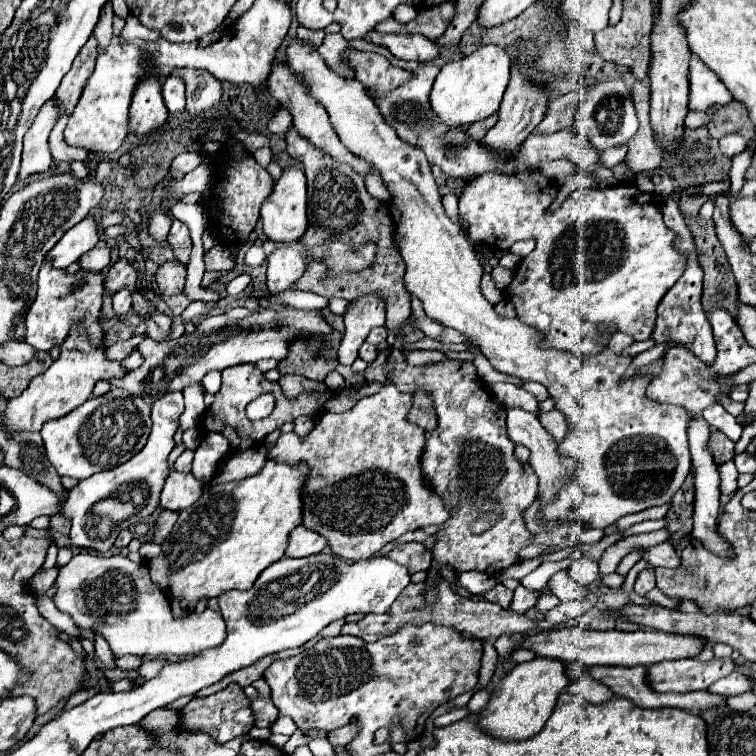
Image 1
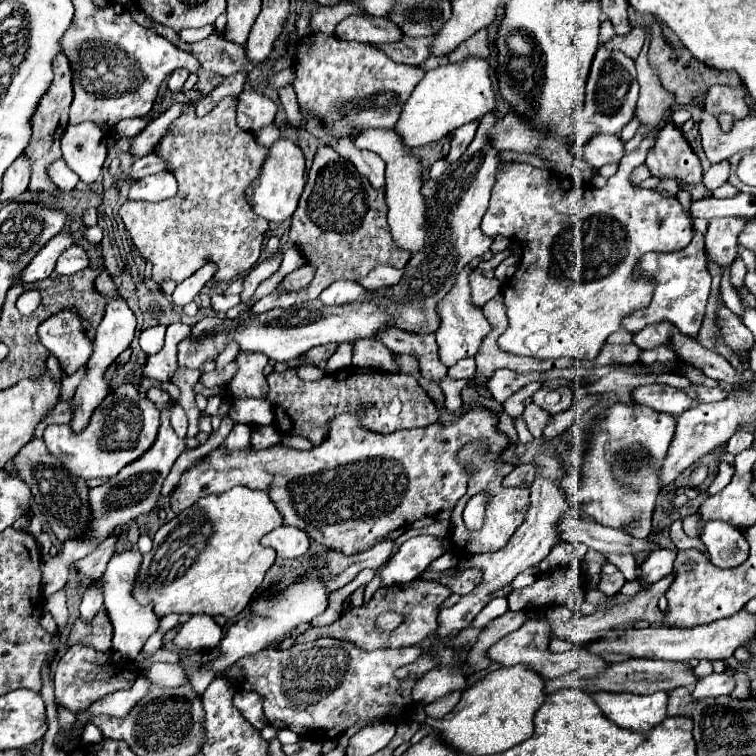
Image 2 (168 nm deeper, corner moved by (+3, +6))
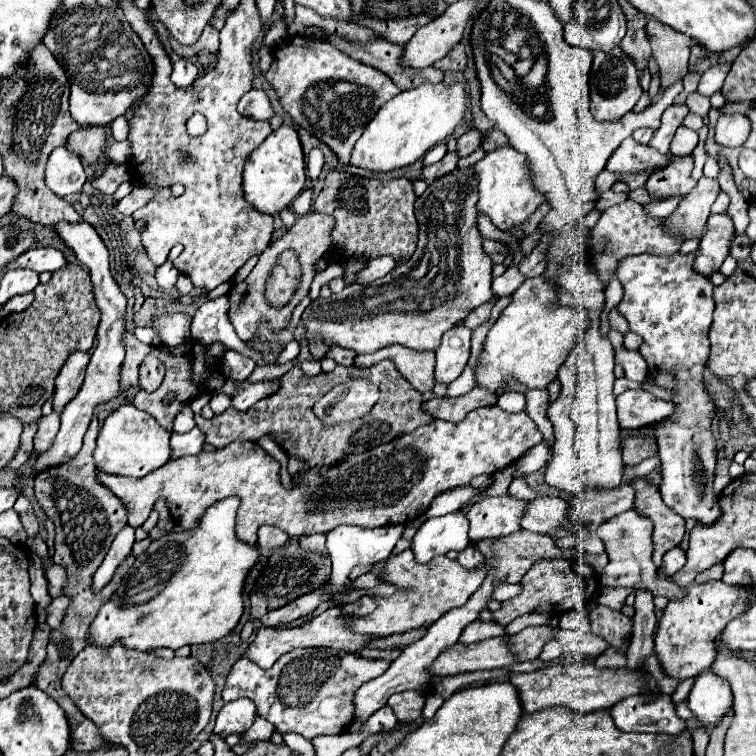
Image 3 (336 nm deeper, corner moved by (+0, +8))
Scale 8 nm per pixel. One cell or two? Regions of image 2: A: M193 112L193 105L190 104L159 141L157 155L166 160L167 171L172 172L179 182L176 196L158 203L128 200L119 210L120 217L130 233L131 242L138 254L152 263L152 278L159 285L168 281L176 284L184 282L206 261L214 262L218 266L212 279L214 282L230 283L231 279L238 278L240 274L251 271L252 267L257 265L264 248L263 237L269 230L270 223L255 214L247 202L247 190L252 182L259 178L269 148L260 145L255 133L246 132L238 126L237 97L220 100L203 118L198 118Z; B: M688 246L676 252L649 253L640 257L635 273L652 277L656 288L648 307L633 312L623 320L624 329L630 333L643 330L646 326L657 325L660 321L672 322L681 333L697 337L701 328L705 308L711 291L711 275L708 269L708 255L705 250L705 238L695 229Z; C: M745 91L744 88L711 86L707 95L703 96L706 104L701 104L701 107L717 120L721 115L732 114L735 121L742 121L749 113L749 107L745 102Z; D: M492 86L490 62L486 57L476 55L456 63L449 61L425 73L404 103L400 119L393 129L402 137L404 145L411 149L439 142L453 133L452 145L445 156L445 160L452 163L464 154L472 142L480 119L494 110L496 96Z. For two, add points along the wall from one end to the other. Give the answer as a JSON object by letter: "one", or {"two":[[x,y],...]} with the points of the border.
{"A":"one","B":"one","C":"one","D":{"two":[[479,119],[476,118],[460,125],[453,133]]}}

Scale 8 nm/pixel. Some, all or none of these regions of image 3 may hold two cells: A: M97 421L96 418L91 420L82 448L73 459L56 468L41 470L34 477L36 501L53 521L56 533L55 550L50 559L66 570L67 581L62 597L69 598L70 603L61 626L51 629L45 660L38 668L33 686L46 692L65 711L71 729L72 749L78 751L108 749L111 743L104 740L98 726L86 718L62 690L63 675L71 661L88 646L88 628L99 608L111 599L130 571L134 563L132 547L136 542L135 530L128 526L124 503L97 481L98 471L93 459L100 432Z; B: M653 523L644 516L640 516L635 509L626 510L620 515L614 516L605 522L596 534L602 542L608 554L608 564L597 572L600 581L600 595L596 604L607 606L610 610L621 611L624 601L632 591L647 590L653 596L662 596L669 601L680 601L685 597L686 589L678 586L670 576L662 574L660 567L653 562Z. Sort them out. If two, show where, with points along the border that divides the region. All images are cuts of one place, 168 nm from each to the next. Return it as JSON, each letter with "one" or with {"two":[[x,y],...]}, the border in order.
{"A":{"two":[[127,526],[112,539],[94,572],[92,585],[102,587],[131,553]]},"B":{"two":[[601,587],[622,586],[629,587],[632,590]]}}

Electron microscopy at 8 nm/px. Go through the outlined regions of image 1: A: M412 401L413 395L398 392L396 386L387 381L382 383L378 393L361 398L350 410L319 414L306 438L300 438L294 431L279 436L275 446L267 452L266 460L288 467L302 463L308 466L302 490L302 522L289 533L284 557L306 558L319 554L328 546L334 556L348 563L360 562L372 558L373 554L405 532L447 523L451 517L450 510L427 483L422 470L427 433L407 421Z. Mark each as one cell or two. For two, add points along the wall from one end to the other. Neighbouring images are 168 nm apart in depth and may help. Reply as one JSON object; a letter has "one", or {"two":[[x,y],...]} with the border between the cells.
{"A":{"two":[[301,525],[316,531],[326,540],[328,545]]}}

